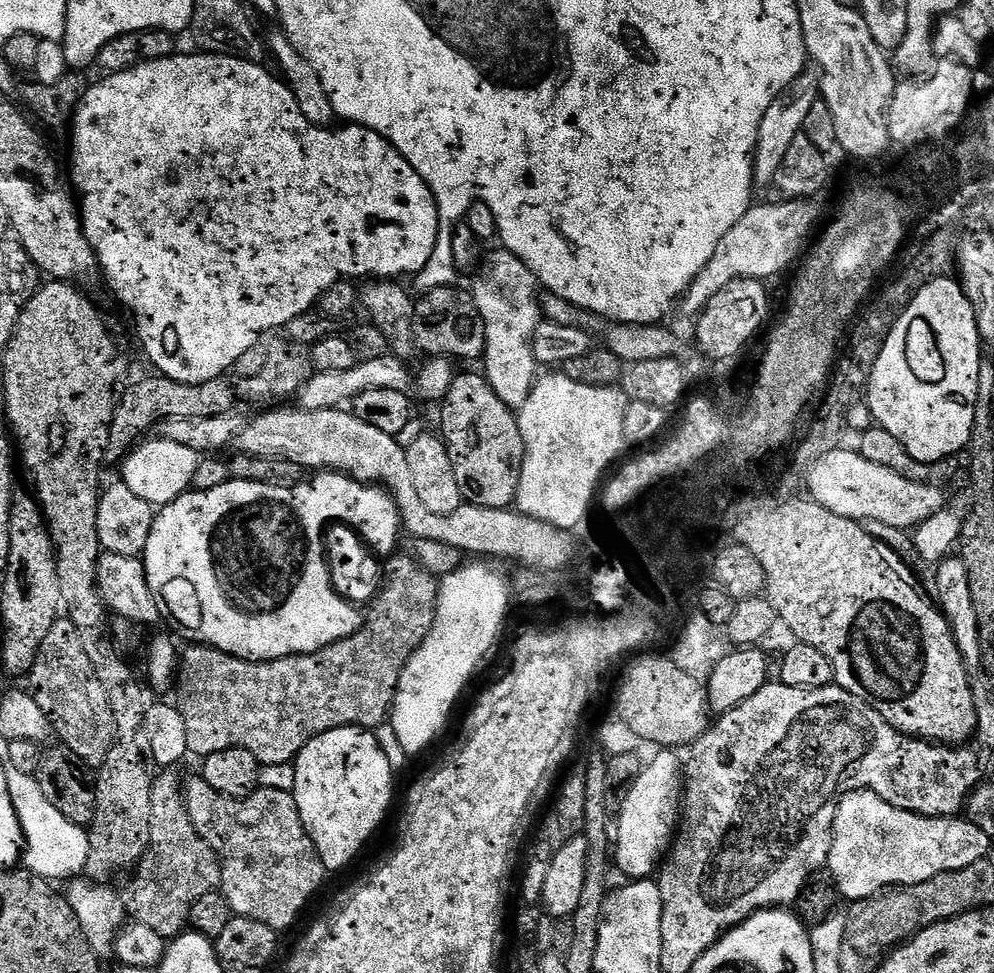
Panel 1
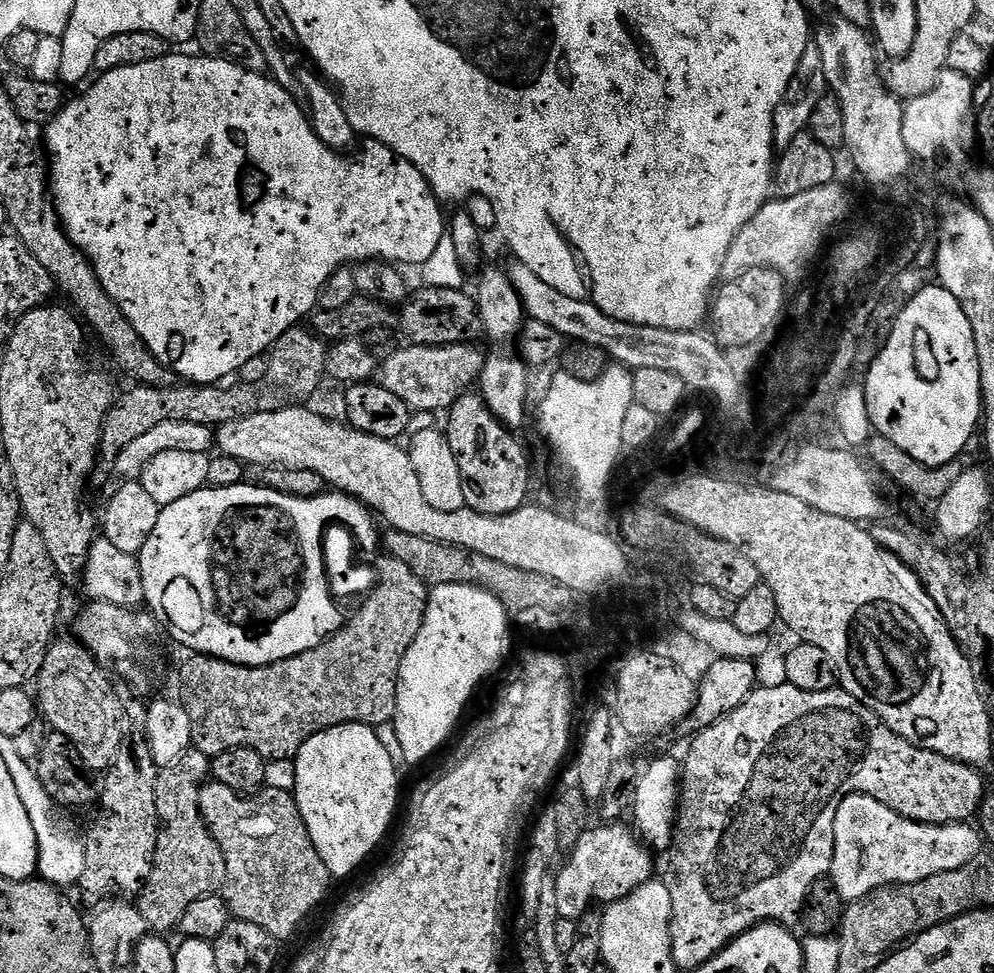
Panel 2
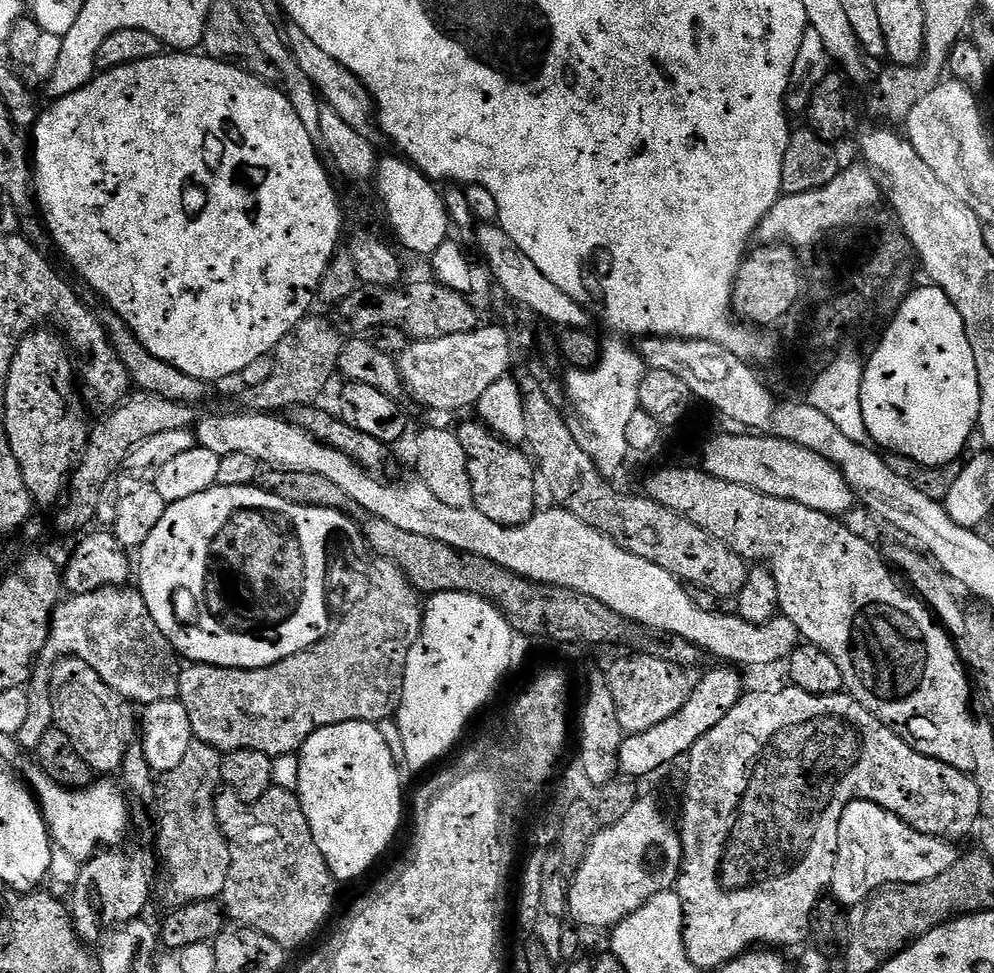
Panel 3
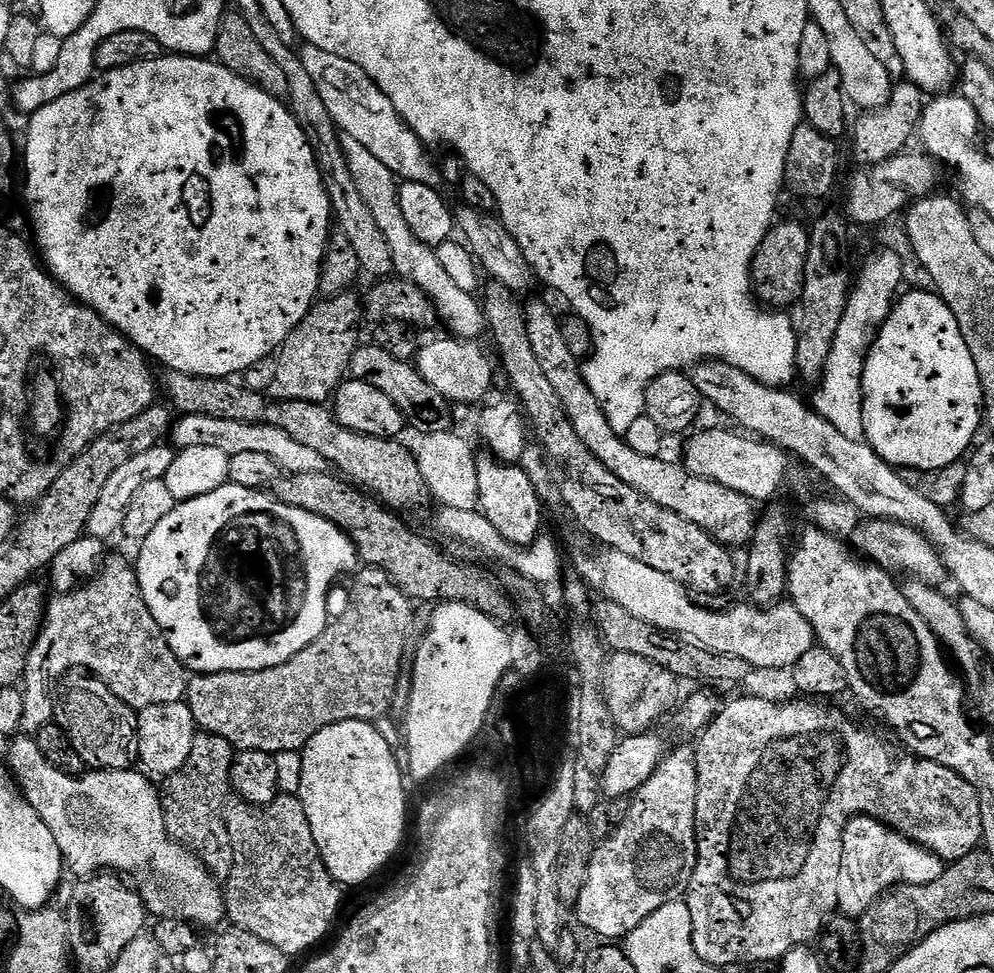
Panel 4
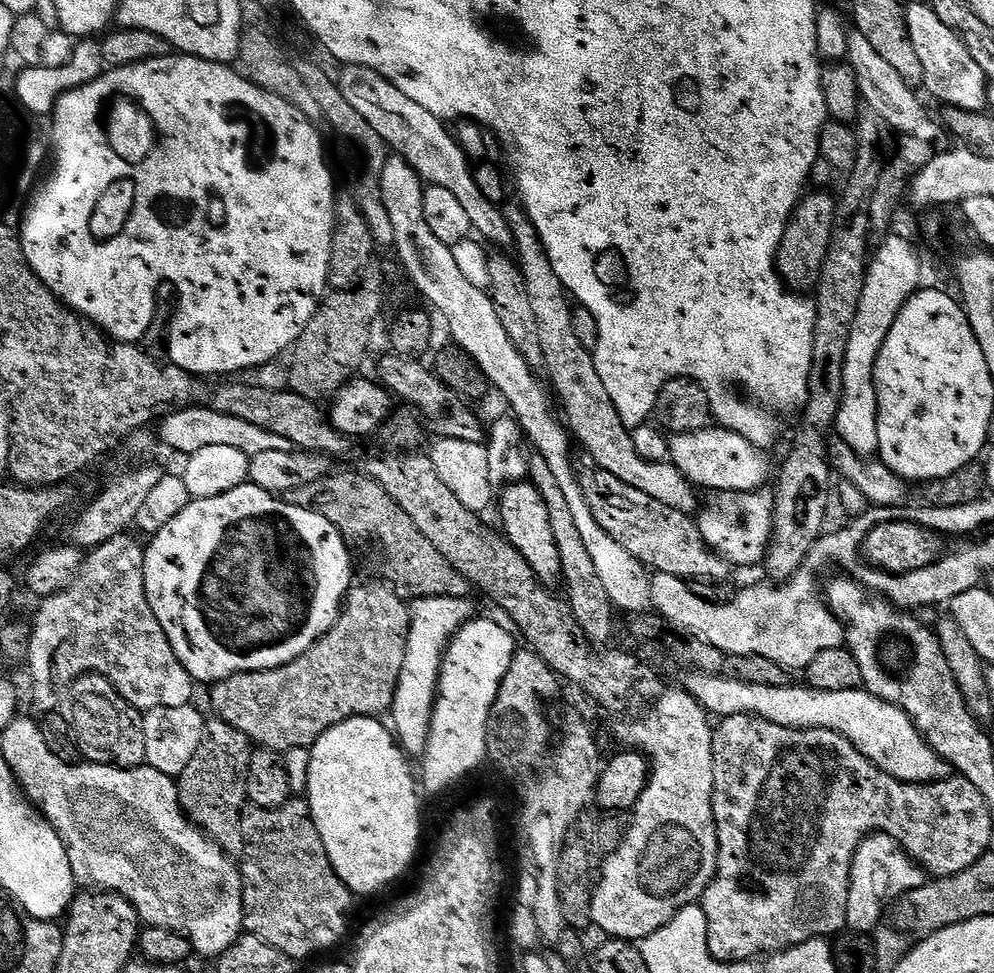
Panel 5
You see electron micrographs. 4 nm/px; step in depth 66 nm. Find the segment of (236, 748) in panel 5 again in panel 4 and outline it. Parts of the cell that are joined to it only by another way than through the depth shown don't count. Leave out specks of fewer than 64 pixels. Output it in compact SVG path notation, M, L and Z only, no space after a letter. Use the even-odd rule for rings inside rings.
M203 730L197 731L190 758L173 776L167 777L168 792L163 797L166 830L173 840L201 860L212 875L227 878L234 866L234 846L230 842L224 813L232 792L232 757L234 749L226 738Z

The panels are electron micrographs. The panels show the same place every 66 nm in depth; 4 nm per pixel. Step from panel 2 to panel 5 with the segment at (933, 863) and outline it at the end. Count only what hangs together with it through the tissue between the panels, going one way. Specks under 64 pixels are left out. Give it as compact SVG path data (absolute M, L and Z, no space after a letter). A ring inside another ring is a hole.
M874 832L863 837L852 855L846 898L847 927L856 934L869 934L868 932L872 931L875 933L881 927L889 905L910 890L921 888L924 883L924 869L900 849L894 838L890 838L884 832Z

